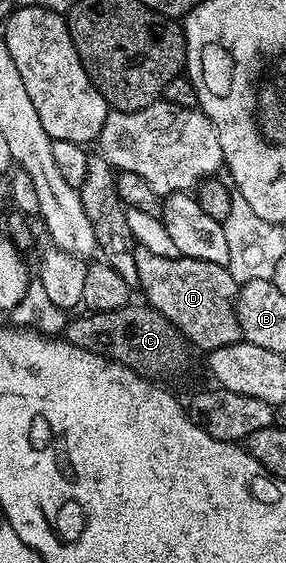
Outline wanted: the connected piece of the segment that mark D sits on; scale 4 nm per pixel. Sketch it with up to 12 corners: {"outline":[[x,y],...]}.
{"outline":[[137,246],[147,306],[207,353],[241,342],[225,264]]}

